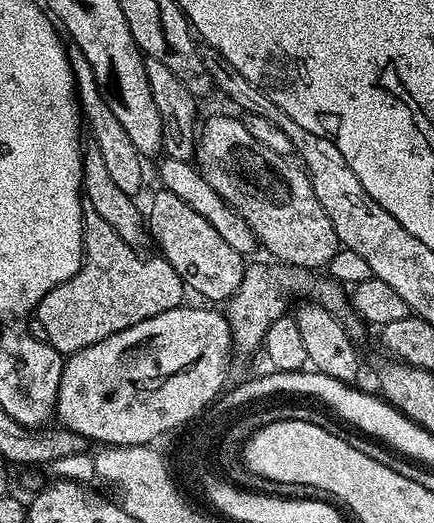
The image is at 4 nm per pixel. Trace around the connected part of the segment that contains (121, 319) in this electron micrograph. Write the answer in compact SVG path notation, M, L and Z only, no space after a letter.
M87 211L82 218L82 265L80 270L68 282L48 290L36 309L38 324L42 327L41 335L47 344L63 354L73 354L108 338L112 334L120 334L120 330L128 330L128 326L136 326L136 322L144 322L148 318L156 318L156 314L164 314L164 310L183 307L182 295L188 289L183 284L180 274L172 270L170 263L161 254L141 256L143 253L132 247L100 214Z

